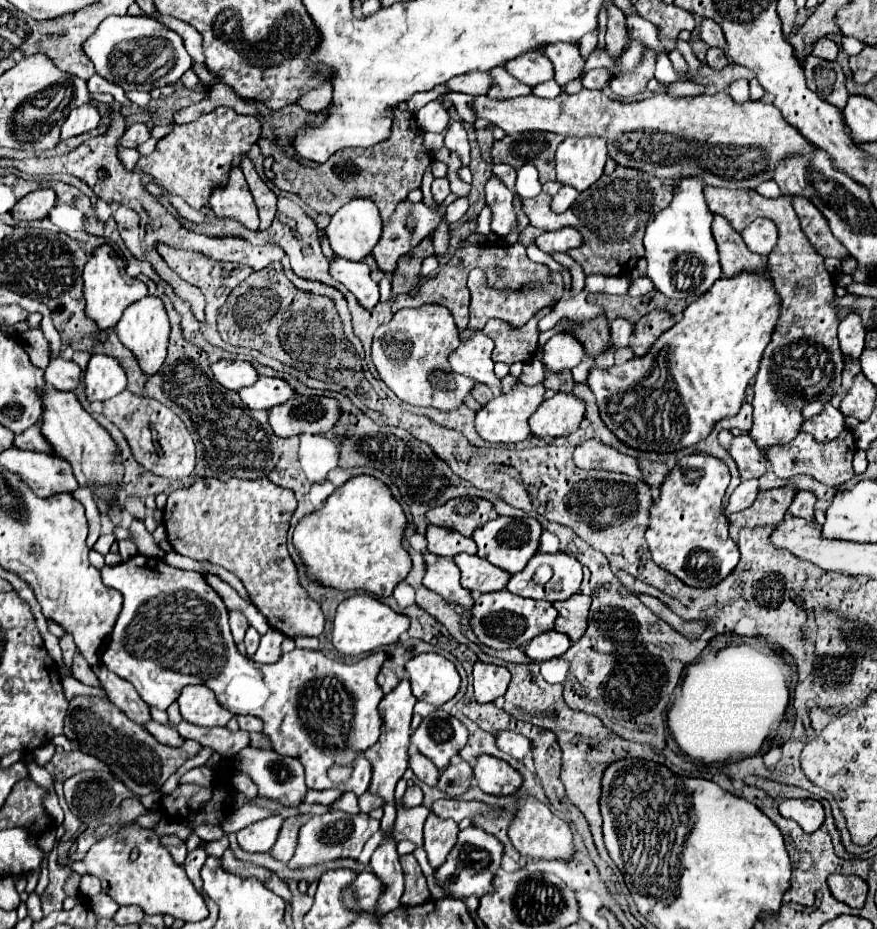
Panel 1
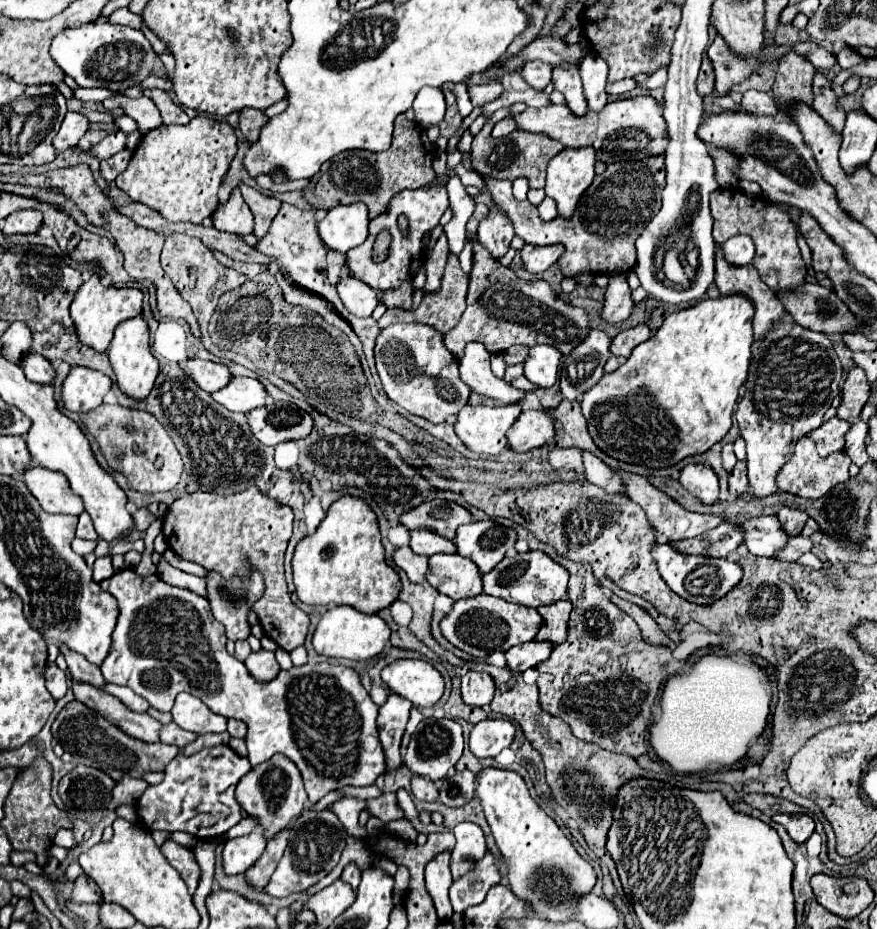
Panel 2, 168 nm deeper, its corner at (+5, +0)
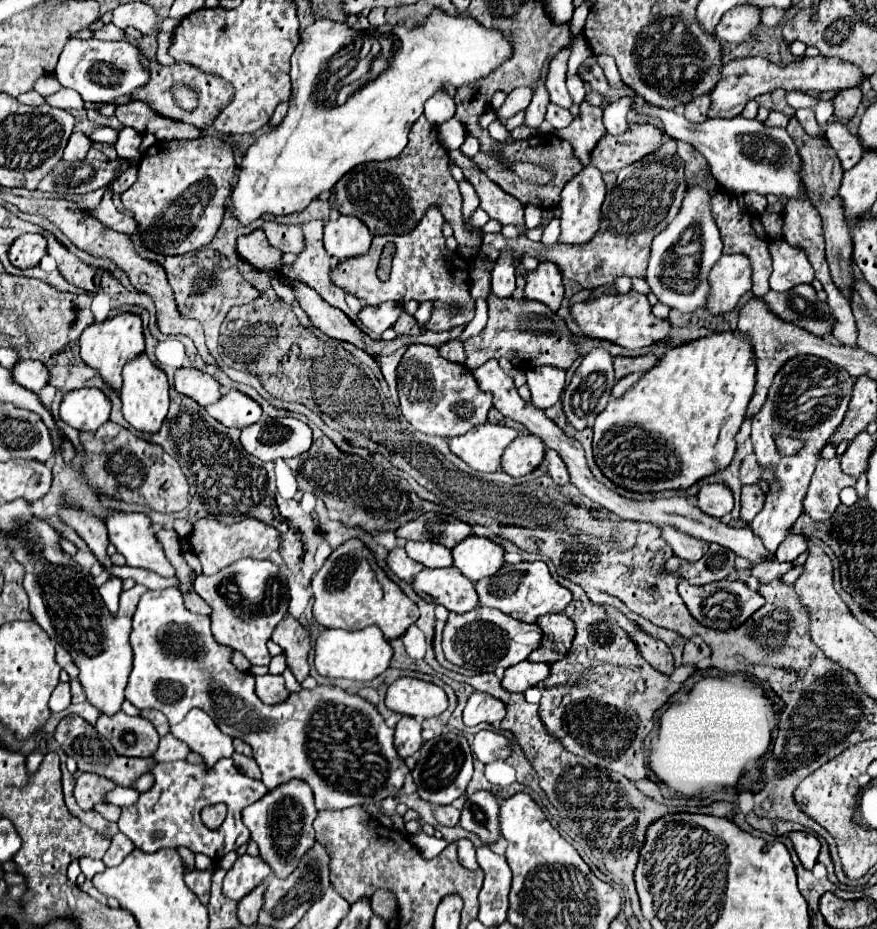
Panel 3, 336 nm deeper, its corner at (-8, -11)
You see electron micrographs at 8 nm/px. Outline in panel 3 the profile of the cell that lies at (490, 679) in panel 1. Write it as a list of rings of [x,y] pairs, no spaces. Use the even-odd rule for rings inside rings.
[[[473,692],[463,710],[465,726],[477,726],[481,722],[495,724],[501,722],[503,718],[505,718],[505,706],[499,704],[497,698],[483,692]]]

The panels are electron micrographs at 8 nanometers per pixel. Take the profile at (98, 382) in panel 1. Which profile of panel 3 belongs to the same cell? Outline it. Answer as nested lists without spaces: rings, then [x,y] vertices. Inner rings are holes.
[[[81,388],[67,392],[61,402],[59,418],[79,432],[95,432],[109,420],[111,402],[97,388]]]

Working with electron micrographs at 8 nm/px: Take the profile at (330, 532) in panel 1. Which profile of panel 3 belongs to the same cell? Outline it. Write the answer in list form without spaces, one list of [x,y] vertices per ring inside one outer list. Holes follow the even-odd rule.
[[[347,540],[331,552],[323,568],[315,574],[311,586],[315,594],[313,618],[323,628],[363,630],[365,626],[377,624],[387,640],[395,640],[403,636],[405,630],[419,618],[417,604],[385,576],[361,540]]]

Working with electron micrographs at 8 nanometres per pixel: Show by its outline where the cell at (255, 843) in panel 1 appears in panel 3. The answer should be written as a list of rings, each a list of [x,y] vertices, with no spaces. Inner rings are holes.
[[[241,856],[233,864],[233,868],[225,874],[223,880],[223,896],[227,896],[233,902],[239,902],[243,896],[247,896],[255,886],[265,882],[269,876],[269,866],[259,856]]]

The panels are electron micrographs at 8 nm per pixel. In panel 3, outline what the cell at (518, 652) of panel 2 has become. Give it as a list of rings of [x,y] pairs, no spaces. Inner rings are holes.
[[[525,660],[525,662],[515,664],[513,668],[505,670],[501,686],[507,692],[525,692],[527,688],[535,686],[537,682],[541,682],[547,674],[549,674],[547,664],[541,664],[541,662],[535,664],[535,662]]]

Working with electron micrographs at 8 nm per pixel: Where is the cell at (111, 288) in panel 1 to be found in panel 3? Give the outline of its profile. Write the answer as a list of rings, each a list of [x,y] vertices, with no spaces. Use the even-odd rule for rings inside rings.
[[[117,314],[111,320],[95,322],[81,334],[81,360],[99,372],[99,376],[113,388],[121,390],[121,370],[145,350],[141,318],[135,314]]]

